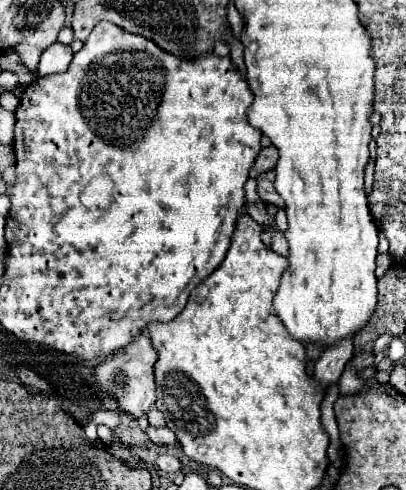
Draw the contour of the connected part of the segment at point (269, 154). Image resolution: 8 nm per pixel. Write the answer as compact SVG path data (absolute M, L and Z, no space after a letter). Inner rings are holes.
M274 145L262 149L260 155L256 157L252 169L250 169L250 177L256 179L258 175L262 175L262 173L274 169L274 167L276 167L276 161L278 161L278 149L274 149Z

